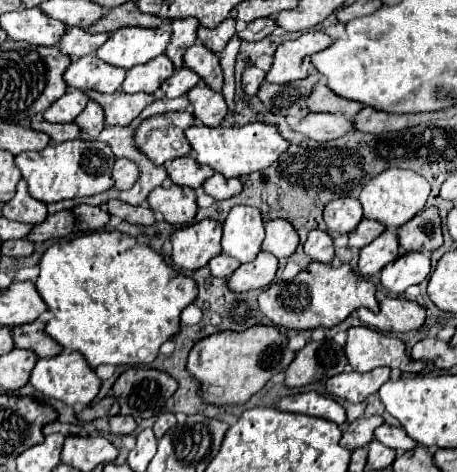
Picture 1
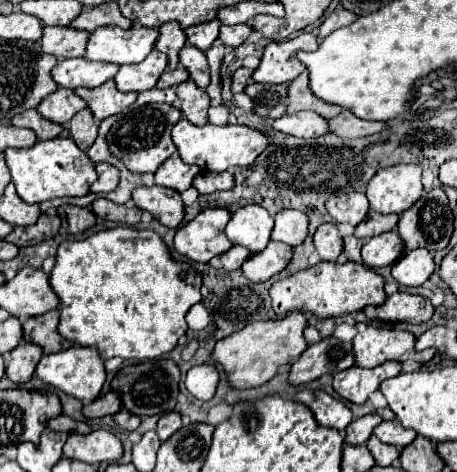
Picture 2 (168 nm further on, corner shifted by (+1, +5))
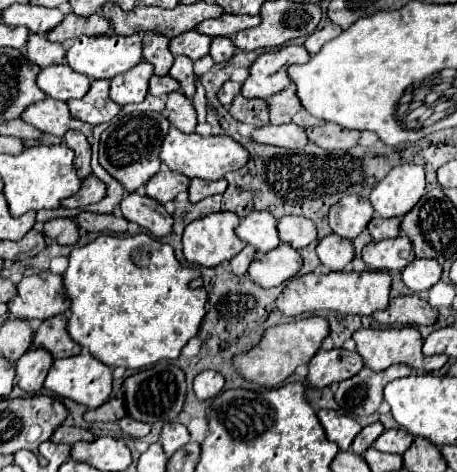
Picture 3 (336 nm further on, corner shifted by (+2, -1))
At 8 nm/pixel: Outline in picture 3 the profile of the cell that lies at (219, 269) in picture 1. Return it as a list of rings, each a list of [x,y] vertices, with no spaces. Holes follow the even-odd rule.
[[[246,246],[240,254],[236,254],[232,260],[230,260],[230,268],[236,276],[242,276],[246,270],[248,270],[248,264],[254,260],[254,254],[256,250],[252,246]]]

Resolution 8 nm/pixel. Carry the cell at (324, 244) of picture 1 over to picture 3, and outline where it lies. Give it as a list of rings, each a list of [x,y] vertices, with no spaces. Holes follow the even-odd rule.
[[[328,234],[324,236],[318,246],[316,246],[320,262],[328,270],[342,270],[348,262],[354,258],[354,246],[350,240],[340,238],[338,234]]]

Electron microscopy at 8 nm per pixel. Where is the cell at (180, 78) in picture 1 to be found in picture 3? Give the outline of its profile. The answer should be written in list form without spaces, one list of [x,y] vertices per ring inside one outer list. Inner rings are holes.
[[[152,76],[150,80],[150,94],[152,96],[166,96],[170,92],[180,90],[180,82],[172,76]]]

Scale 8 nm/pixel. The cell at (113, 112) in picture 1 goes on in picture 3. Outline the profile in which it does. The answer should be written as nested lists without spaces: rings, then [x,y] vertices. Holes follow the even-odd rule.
[[[94,80],[86,96],[68,102],[72,116],[92,126],[110,122],[122,110],[122,106],[110,100],[108,88],[110,88],[110,80]]]

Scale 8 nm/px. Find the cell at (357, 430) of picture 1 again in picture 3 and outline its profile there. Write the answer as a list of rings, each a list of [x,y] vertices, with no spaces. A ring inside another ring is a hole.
[[[374,422],[374,424],[362,428],[360,434],[352,442],[352,452],[354,454],[364,454],[374,444],[374,440],[382,434],[382,430],[384,430],[384,426],[380,422]]]

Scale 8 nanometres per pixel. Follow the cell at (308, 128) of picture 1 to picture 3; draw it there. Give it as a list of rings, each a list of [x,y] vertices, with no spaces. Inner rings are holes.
[[[280,124],[280,126],[262,126],[252,132],[252,138],[260,144],[284,146],[284,148],[304,148],[308,144],[308,134],[302,126]]]

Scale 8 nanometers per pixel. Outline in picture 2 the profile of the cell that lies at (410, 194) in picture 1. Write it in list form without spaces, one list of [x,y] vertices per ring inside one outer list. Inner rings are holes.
[[[397,164],[379,170],[367,184],[367,198],[373,210],[381,214],[401,214],[423,194],[421,166]]]

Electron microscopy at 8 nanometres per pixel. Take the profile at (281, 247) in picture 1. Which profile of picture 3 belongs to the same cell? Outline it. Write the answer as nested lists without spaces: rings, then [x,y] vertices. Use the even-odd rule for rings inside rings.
[[[284,216],[278,220],[278,234],[282,242],[300,250],[316,240],[316,226],[302,216]]]

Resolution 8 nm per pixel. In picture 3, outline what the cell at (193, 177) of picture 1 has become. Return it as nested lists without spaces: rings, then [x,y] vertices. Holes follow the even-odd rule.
[[[162,168],[156,176],[152,176],[146,184],[146,194],[162,204],[168,200],[174,200],[178,192],[186,190],[190,186],[190,178],[184,174],[176,174],[168,168]]]

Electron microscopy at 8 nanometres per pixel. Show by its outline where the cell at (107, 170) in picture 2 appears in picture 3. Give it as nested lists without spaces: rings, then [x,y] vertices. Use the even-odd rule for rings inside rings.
[[[88,176],[82,180],[82,188],[80,192],[76,192],[76,196],[70,196],[68,200],[64,200],[64,208],[84,208],[88,204],[100,202],[106,196],[106,184],[96,178],[96,176]]]

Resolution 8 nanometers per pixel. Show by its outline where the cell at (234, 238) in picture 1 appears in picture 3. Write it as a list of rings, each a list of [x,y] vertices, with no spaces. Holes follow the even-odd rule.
[[[250,212],[240,220],[236,228],[236,236],[254,246],[256,252],[270,252],[280,244],[276,232],[276,218],[270,212]]]

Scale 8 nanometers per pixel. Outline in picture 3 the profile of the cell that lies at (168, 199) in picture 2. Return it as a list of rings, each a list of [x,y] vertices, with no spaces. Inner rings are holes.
[[[132,192],[120,202],[120,210],[122,210],[126,220],[136,222],[142,228],[148,228],[158,238],[168,236],[172,232],[172,222],[174,220],[164,210],[164,206],[156,200],[148,200],[148,198],[142,200],[142,196]]]

